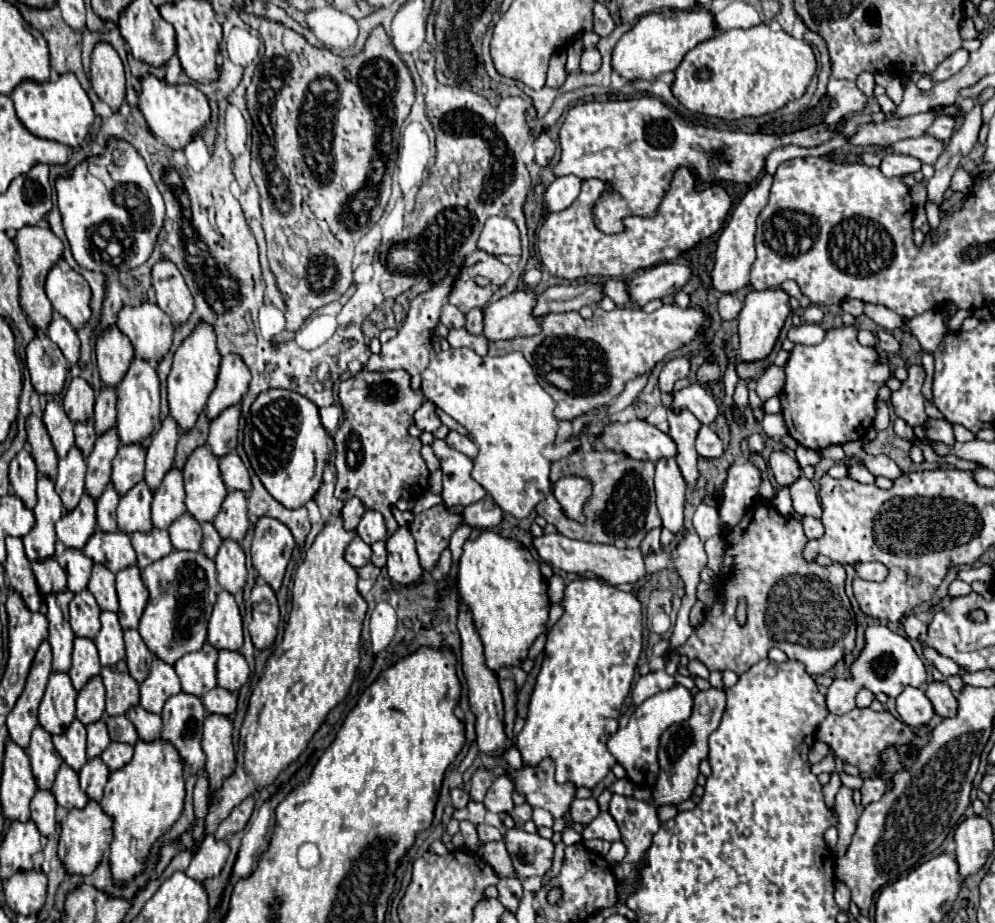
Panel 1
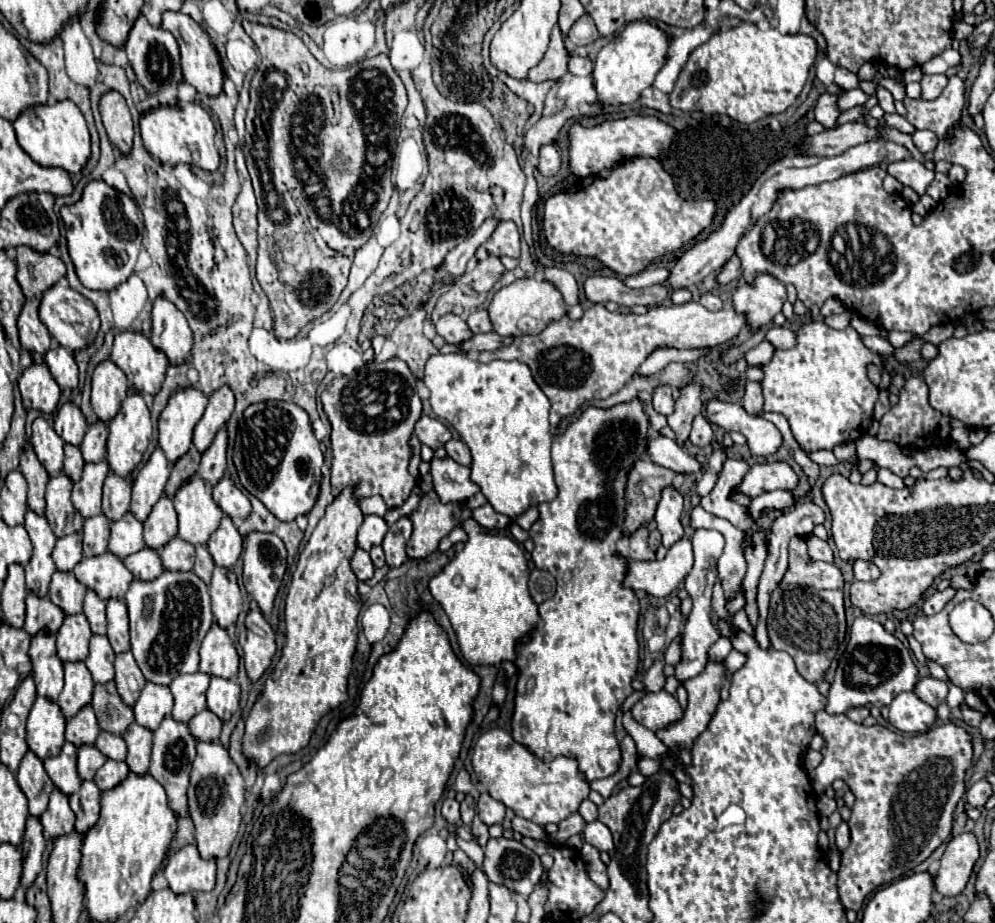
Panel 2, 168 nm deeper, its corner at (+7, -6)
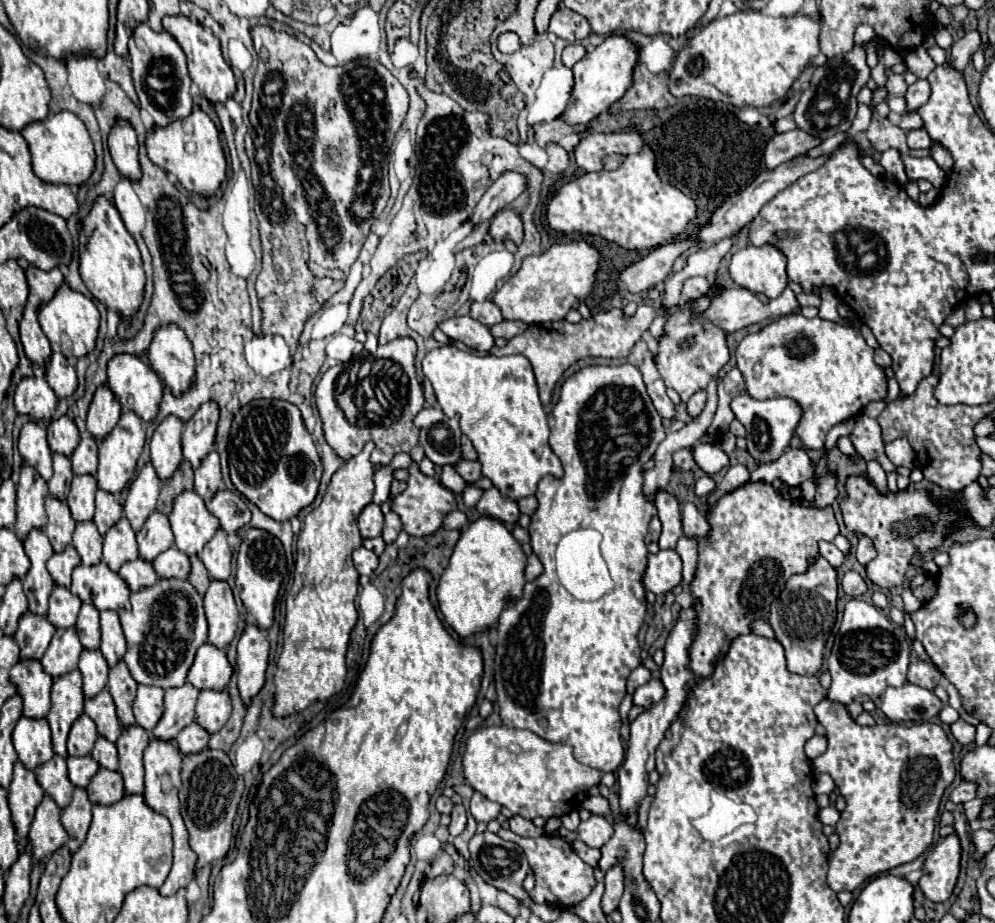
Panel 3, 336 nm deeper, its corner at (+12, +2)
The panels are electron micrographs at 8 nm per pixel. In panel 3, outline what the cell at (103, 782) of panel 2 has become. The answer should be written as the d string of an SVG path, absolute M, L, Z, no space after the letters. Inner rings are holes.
M100 768L88 786L88 798L92 804L114 804L124 796L120 772Z

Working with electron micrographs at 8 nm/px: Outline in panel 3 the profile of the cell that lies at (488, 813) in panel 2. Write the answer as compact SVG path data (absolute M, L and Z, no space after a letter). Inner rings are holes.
M474 792L472 800L470 800L470 812L472 812L472 816L474 816L476 822L486 822L486 824L488 824L490 820L494 820L494 818L500 814L500 810L502 810L500 804L490 802L490 800L484 798L482 794Z

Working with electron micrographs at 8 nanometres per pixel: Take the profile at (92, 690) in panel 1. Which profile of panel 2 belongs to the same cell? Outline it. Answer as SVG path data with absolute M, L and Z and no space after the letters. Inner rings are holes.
M91 704L81 708L81 712L77 712L77 716L73 716L65 728L65 738L75 746L93 744L97 734L99 734L99 724Z

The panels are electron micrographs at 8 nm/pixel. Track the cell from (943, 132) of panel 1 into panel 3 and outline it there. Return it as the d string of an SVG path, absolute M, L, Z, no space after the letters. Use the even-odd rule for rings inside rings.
M912 130L908 132L908 146L910 148L930 148L932 140L926 130Z

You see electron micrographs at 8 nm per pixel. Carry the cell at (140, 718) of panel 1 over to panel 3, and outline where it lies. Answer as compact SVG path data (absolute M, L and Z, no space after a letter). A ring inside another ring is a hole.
M140 726L124 728L116 746L120 758L120 774L124 780L124 794L142 794L144 792L144 766L142 754L148 746L150 736Z

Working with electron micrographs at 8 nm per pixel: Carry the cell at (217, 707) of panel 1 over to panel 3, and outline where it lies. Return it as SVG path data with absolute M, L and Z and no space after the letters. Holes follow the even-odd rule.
M192 722L188 728L184 728L176 736L174 742L176 742L178 750L182 752L182 756L188 756L188 754L202 752L208 746L208 738L210 738L210 734L204 728L200 728L196 722Z

